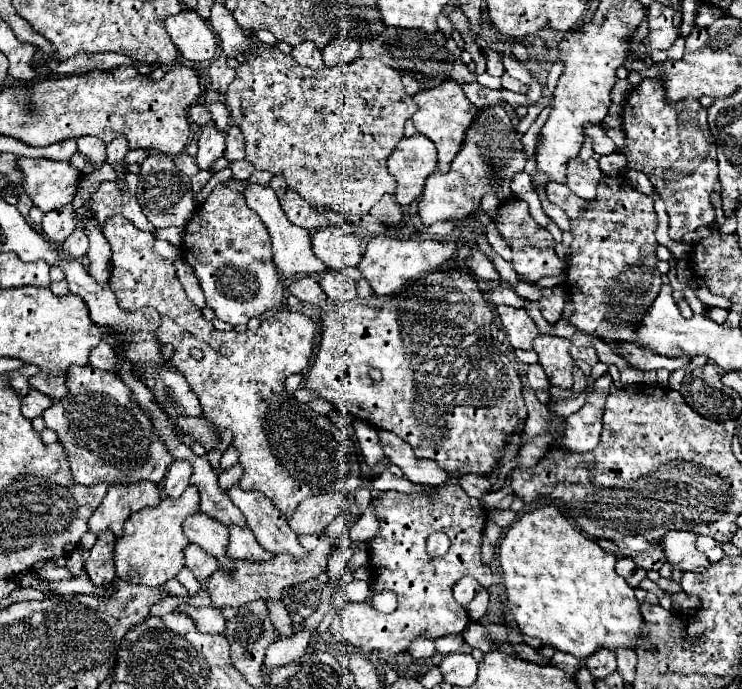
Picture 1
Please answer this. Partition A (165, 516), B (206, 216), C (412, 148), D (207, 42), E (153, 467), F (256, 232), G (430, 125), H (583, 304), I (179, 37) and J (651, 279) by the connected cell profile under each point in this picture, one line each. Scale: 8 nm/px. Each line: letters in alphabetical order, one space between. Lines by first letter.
A
B F
C
D I
E
G
H J

